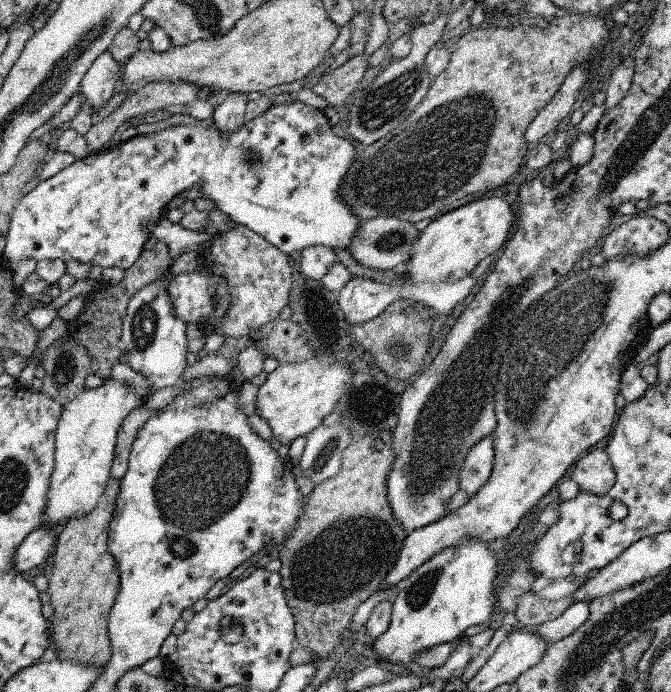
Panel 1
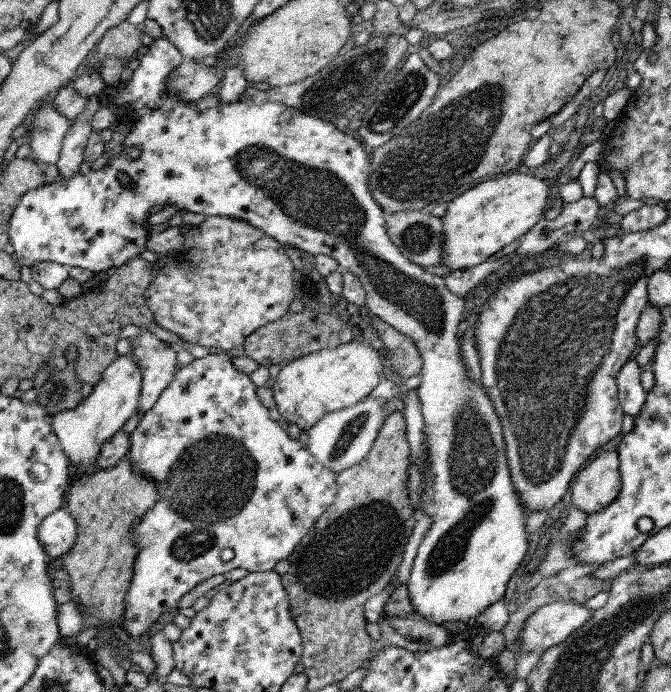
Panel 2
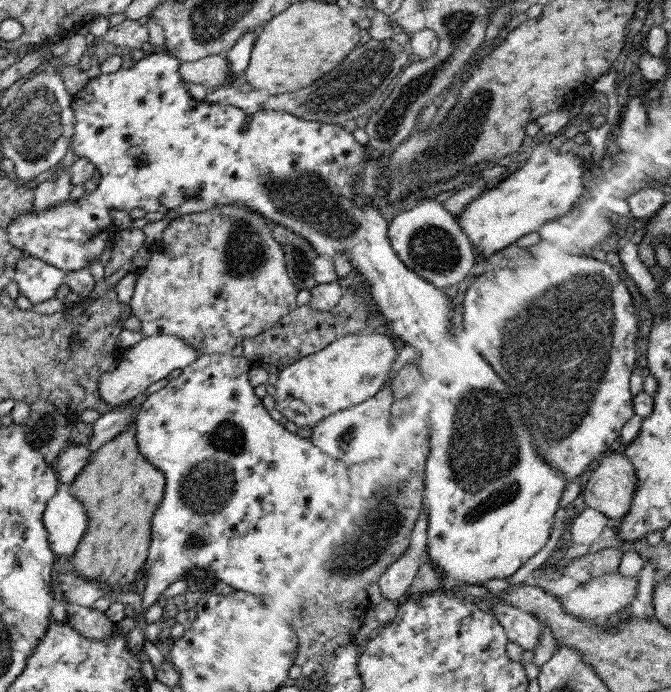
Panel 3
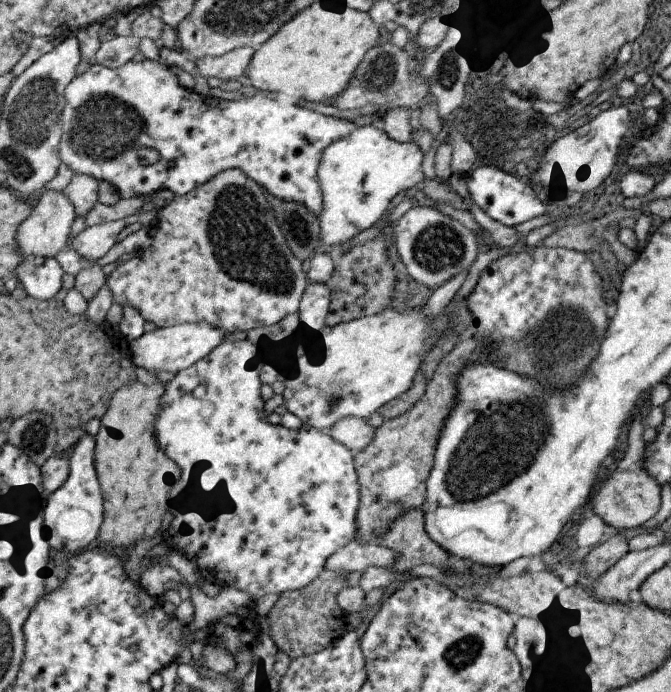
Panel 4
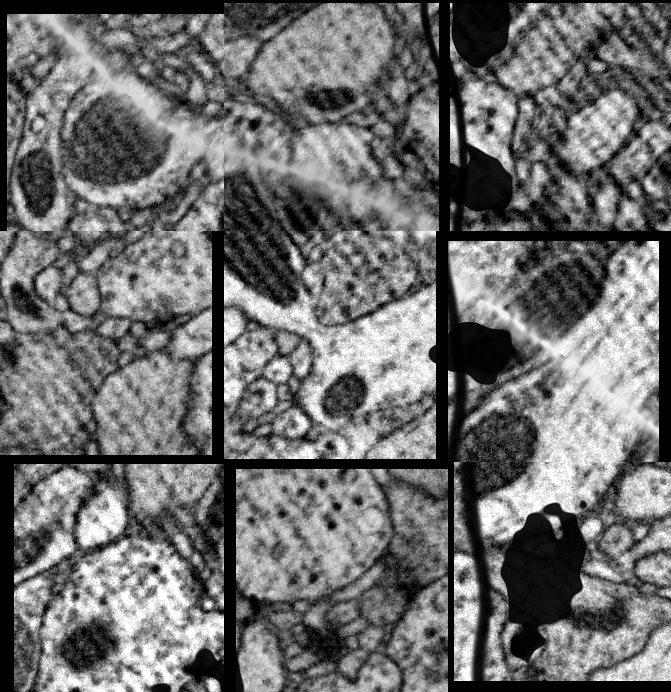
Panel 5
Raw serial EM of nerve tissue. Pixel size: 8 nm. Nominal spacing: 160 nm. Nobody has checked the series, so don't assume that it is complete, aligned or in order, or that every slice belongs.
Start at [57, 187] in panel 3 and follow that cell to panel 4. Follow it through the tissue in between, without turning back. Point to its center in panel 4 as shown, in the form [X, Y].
[45, 232]

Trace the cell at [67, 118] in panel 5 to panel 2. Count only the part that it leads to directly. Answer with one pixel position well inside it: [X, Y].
[298, 179]

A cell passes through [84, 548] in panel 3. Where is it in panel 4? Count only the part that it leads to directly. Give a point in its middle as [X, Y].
[135, 477]

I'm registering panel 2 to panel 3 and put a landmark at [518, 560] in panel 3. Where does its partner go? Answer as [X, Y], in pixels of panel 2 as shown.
[514, 565]

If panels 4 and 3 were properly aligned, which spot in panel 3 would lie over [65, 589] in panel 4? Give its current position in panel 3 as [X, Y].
[61, 594]

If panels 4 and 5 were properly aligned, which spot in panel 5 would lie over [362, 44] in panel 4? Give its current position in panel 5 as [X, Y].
[357, 40]

